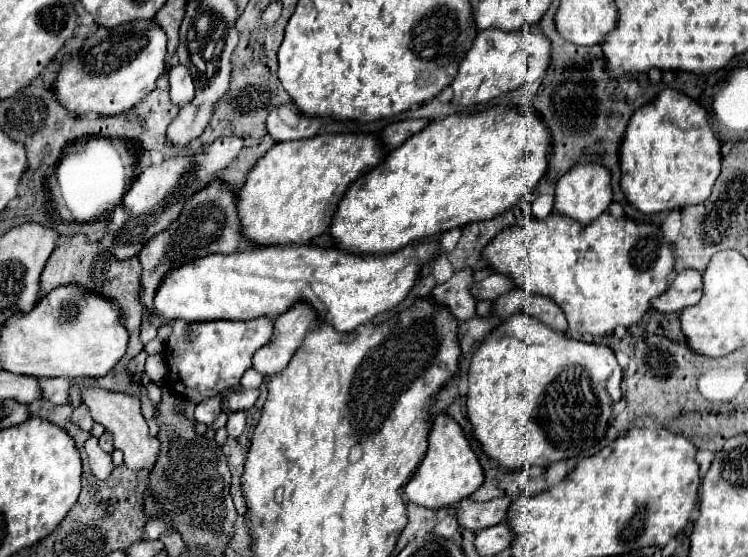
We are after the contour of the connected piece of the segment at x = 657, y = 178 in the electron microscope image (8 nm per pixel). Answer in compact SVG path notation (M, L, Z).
M671 88L659 92L651 104L633 112L623 136L619 152L619 184L627 204L641 214L657 214L701 204L711 194L721 172L719 150L721 142L713 134L703 106Z

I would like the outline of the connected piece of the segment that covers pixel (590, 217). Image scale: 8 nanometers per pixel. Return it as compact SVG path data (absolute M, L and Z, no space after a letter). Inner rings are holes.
M583 164L579 168L571 168L571 172L567 172L557 180L553 210L557 214L569 216L571 220L587 226L607 210L607 206L611 204L611 198L613 198L611 174L607 172L607 168L603 168L601 164Z

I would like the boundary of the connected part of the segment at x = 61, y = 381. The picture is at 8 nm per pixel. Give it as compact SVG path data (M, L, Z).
M37 378L41 386L41 398L51 404L65 404L71 382L67 378Z

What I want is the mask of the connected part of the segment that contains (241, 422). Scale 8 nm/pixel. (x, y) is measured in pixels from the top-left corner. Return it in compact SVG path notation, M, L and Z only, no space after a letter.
M229 412L229 420L227 420L225 428L227 428L231 438L239 438L241 436L241 432L245 428L245 420L247 420L245 412Z

